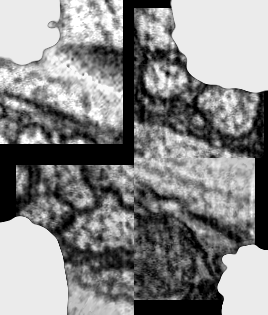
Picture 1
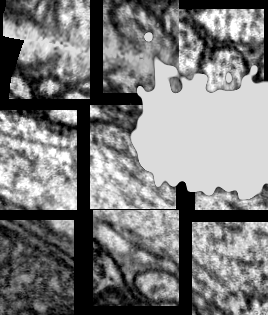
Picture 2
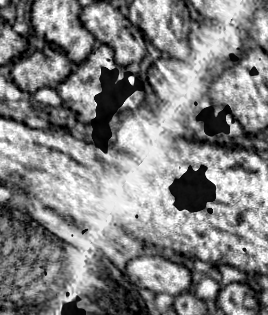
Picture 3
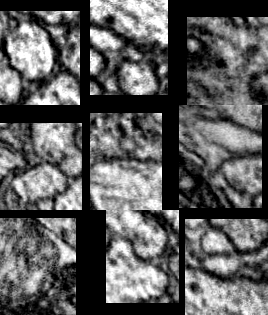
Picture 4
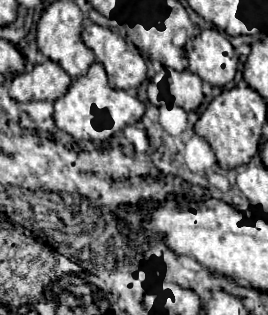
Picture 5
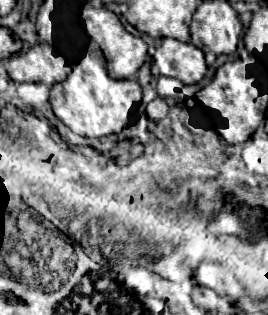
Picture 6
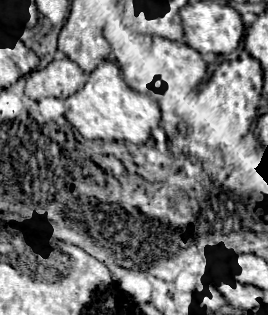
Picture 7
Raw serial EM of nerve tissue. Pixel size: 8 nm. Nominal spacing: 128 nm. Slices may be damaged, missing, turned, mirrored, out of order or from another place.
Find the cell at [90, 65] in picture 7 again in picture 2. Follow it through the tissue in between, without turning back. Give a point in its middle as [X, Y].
[79, 8]

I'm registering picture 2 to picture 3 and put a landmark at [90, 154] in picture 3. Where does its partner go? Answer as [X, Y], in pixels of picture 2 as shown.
[120, 152]

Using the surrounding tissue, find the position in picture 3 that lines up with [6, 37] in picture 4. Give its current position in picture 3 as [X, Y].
[190, 36]

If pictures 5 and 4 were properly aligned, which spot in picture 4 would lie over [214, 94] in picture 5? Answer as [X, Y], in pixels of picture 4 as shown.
[33, 87]

